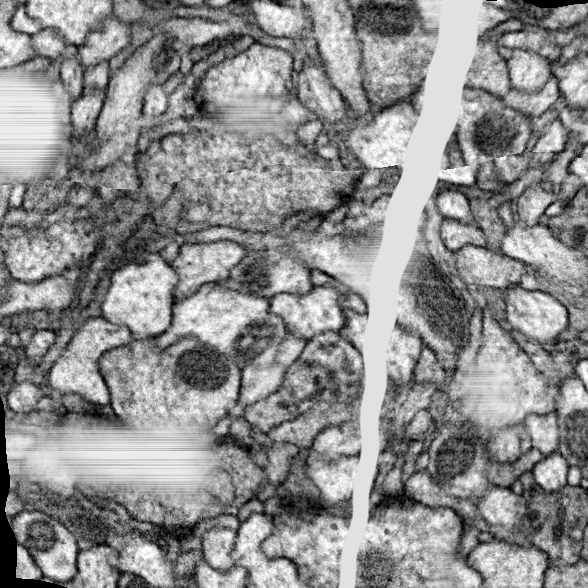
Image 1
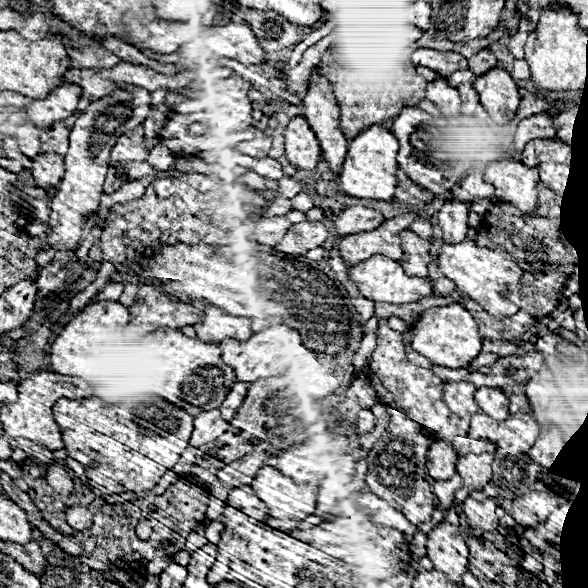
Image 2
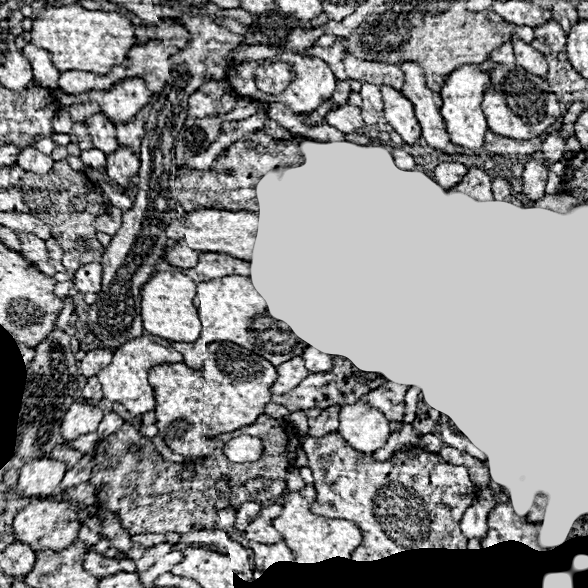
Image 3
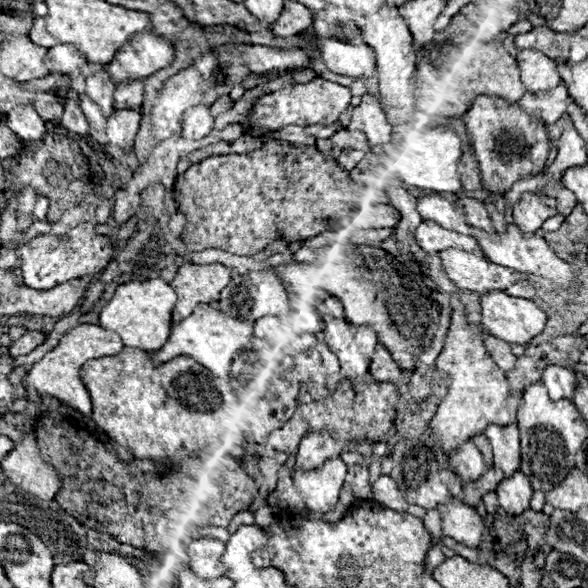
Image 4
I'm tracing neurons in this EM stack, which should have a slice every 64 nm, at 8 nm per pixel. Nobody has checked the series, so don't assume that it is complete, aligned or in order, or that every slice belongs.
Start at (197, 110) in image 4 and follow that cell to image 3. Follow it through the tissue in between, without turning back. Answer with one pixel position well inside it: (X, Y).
(200, 106)

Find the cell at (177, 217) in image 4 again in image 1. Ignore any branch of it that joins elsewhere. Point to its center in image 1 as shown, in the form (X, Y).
(172, 207)

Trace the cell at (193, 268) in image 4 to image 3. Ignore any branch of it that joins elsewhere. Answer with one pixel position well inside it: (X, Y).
(214, 265)

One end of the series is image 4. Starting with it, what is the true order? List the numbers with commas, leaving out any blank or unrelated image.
4, 1, 2, 3

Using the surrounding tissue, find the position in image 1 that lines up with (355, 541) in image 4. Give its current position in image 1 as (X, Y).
(382, 540)

